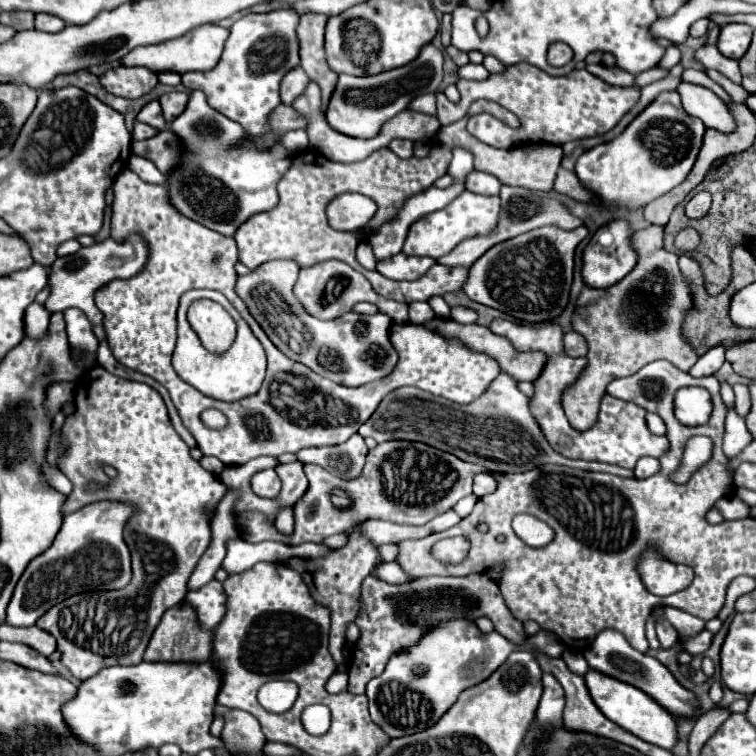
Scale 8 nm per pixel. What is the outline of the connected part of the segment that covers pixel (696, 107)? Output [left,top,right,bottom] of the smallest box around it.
[676,83,736,133]

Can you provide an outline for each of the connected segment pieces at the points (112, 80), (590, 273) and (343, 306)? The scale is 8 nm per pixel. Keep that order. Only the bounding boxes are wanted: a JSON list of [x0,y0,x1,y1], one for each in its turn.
[[100,67,156,99],[582,219,636,289],[294,259,408,323]]

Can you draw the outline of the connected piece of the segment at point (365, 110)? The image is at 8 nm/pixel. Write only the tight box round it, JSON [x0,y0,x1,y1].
[326,43,444,139]

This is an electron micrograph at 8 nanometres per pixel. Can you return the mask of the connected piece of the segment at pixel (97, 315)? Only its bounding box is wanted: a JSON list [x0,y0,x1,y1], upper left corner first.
[44,237,148,327]

